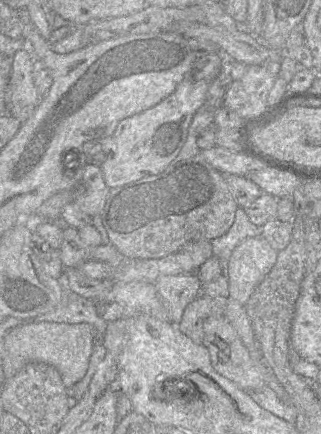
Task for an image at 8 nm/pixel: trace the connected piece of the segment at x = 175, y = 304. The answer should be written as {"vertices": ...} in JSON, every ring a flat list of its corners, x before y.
{"vertices":[[196,274,162,276,155,286,168,312,169,321,174,325,180,323,186,306,195,300,202,290,202,284]]}

